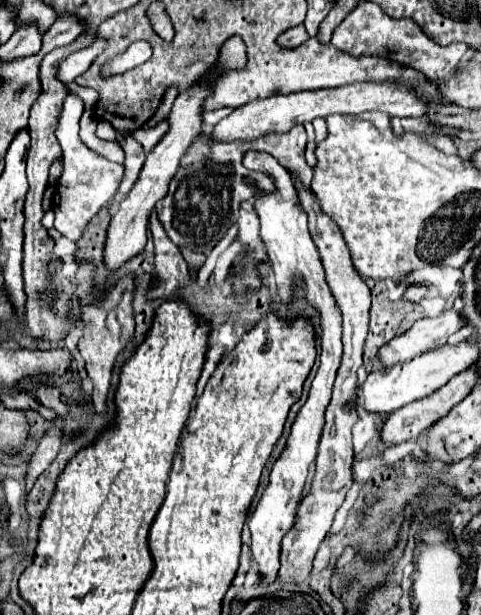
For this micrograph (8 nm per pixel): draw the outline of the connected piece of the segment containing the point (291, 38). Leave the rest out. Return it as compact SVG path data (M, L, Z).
M297 25L297 27L291 27L291 29L287 29L285 33L281 33L281 35L277 37L277 43L279 43L281 47L295 49L295 47L299 47L301 43L305 43L307 39L309 39L309 35L307 35L305 27L303 27L303 25Z

